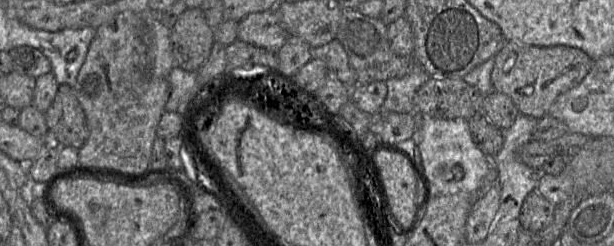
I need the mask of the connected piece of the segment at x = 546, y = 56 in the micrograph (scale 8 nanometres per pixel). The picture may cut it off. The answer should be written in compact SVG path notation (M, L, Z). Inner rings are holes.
M506 41L494 56L491 73L493 91L509 96L521 114L541 119L548 114L559 95L581 83L593 62L585 52L574 47L542 47Z

